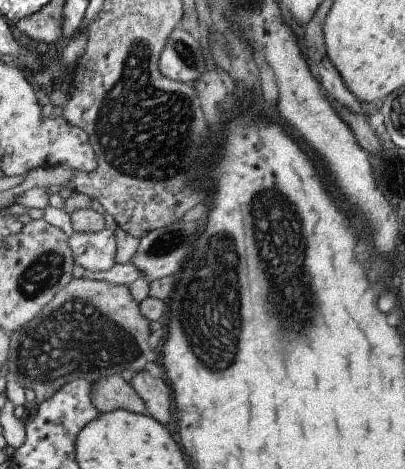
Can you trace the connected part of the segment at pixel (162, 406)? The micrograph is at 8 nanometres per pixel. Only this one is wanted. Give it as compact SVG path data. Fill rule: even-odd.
M141 369L131 377L129 383L143 401L146 414L165 425L171 413L171 397L163 380L152 378L145 369Z

